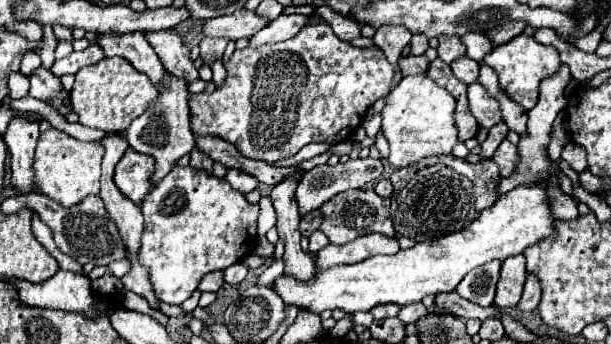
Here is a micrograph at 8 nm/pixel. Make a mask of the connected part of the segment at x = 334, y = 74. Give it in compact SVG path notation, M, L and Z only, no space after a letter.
M320 16L310 22L290 40L258 46L250 50L236 50L226 66L226 80L212 94L190 96L190 122L196 136L218 136L238 148L238 152L252 160L278 162L294 156L310 142L344 142L350 140L360 126L368 108L390 92L394 66L376 46L354 48L342 42Z

